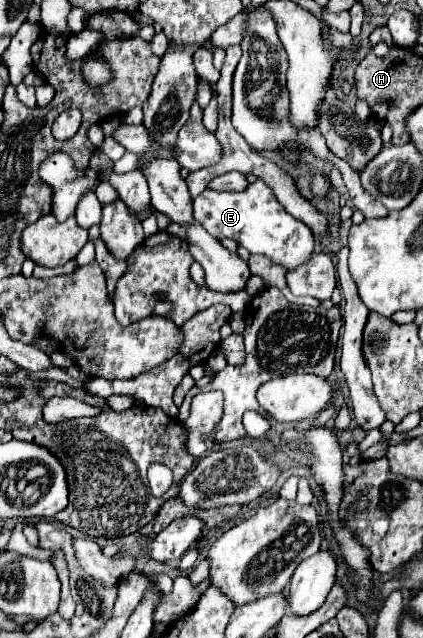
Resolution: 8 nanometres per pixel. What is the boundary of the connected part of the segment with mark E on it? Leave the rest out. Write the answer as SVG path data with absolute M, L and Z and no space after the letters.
M262 180L248 184L242 192L204 190L196 200L198 200L198 222L218 240L232 238L248 252L266 254L276 264L282 264L286 270L304 264L314 254L312 230L304 222L292 218L282 208L282 204L278 204L276 196Z

